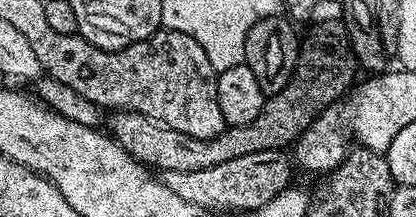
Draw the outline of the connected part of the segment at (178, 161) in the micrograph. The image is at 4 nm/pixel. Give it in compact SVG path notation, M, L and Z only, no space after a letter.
M338 18L322 20L301 41L298 65L288 86L284 86L280 94L269 97L260 114L256 114L256 119L248 122L248 126L227 127L216 138L201 140L157 124L144 114L115 111L111 120L109 117L108 132L133 160L151 170L162 168L163 173L204 170L208 166L220 166L220 162L232 162L232 158L240 158L244 154L256 154L260 150L286 150L304 134L304 130L310 128L310 123L329 104L341 101L351 91L355 83L354 70L356 63L345 23Z

